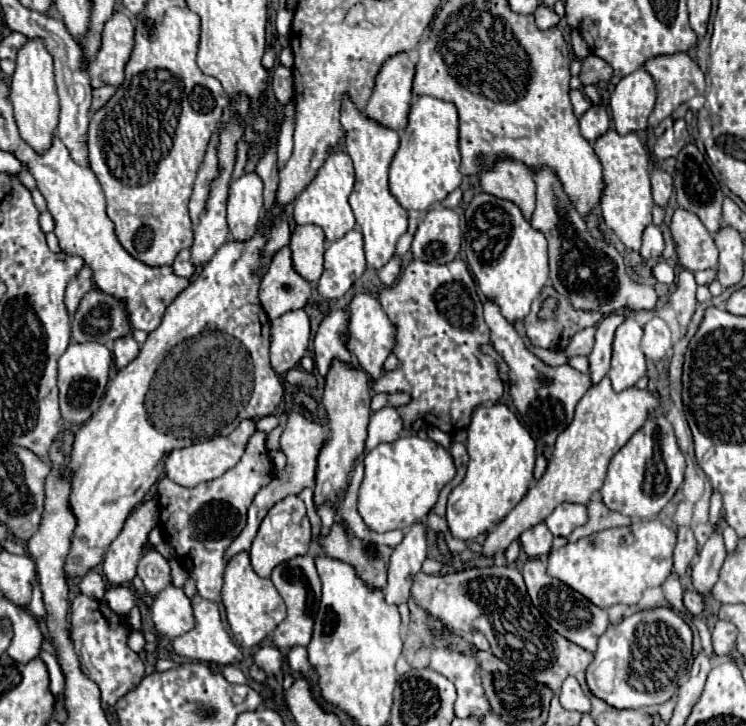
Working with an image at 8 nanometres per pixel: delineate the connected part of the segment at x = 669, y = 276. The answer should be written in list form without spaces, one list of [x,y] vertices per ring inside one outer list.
[[[664,260],[656,262],[654,268],[652,268],[652,276],[658,280],[658,282],[664,282],[664,284],[672,284],[674,282],[674,272],[672,272],[672,266]]]

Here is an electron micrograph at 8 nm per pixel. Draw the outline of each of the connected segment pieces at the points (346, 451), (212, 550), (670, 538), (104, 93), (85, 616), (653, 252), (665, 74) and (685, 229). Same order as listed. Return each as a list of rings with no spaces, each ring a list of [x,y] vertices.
[[[334,360],[328,374],[326,374],[326,386],[322,396],[322,406],[328,412],[330,418],[330,440],[324,444],[320,456],[318,456],[318,472],[316,472],[316,488],[320,490],[322,498],[334,498],[348,486],[348,474],[354,468],[356,458],[364,450],[366,440],[366,426],[370,418],[370,392],[368,392],[368,374],[362,372],[358,366]]]
[[[254,432],[244,456],[234,468],[220,478],[198,484],[194,488],[182,488],[170,478],[162,478],[156,486],[160,502],[160,520],[166,528],[168,542],[176,550],[176,556],[186,556],[188,572],[202,592],[202,598],[220,604],[220,590],[224,584],[224,550],[242,532],[246,524],[246,510],[252,504],[260,488],[272,482],[272,462],[266,450],[266,438],[262,432]]]
[[[658,520],[640,522],[640,530],[634,530],[632,526],[608,528],[550,552],[548,576],[562,580],[598,608],[614,604],[634,606],[646,588],[664,584],[672,574],[674,546],[676,532]]]
[[[102,86],[102,88],[96,88],[94,92],[92,92],[92,106],[90,106],[90,116],[96,112],[96,110],[100,110],[110,98],[112,98],[112,94],[114,94],[116,90],[112,88],[112,86]]]
[[[78,594],[70,608],[70,640],[80,660],[80,670],[98,684],[102,692],[102,702],[114,706],[130,690],[134,690],[144,678],[142,658],[128,648],[130,626],[124,616],[116,614],[104,600],[94,600],[90,596]]]
[[[650,224],[644,230],[644,240],[642,240],[642,248],[640,248],[640,256],[644,260],[658,260],[664,252],[664,236],[662,230],[654,224]]]
[[[678,52],[678,54],[664,54],[664,56],[654,56],[648,58],[644,62],[644,70],[654,78],[656,90],[658,90],[658,100],[654,106],[654,112],[648,118],[648,126],[658,126],[664,118],[668,118],[676,108],[679,108],[672,114],[674,120],[684,118],[689,107],[682,102],[688,102],[692,96],[696,94],[704,94],[706,90],[706,78],[704,72],[698,68],[698,64],[686,54],[686,52]]]
[[[676,208],[670,222],[670,232],[684,268],[696,272],[714,268],[718,264],[718,248],[714,238],[694,212]]]

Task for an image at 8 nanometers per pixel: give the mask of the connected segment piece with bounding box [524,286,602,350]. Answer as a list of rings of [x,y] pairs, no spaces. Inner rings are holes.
[[[546,286],[540,296],[532,302],[530,314],[524,318],[526,324],[526,334],[534,346],[546,348],[546,350],[566,350],[570,338],[584,330],[586,326],[594,326],[596,322],[602,320],[600,310],[580,310],[574,308],[572,302],[566,296],[560,296],[552,286]],[[556,296],[560,302],[560,308],[556,312],[554,322],[540,322],[538,320],[538,310],[544,298]]]

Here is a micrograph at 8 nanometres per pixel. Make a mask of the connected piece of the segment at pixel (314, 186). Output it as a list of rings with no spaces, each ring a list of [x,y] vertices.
[[[346,152],[328,154],[328,158],[324,160],[322,168],[316,172],[312,182],[294,200],[296,224],[318,224],[324,230],[328,242],[340,240],[346,232],[354,228],[354,214],[348,204],[352,186],[354,186],[354,168],[352,168],[350,156]]]

